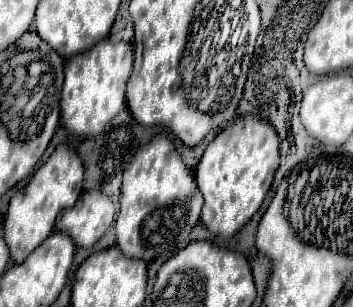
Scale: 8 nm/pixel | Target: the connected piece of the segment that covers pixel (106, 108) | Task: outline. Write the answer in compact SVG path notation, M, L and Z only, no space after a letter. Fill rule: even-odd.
M103 39L89 51L83 51L67 61L65 83L63 83L63 91L61 91L61 121L71 135L79 135L79 137L99 135L107 127L107 123L121 109L125 109L125 87L127 87L127 79L131 75L131 67L133 67L133 45L125 43L125 41L115 43L111 39Z

